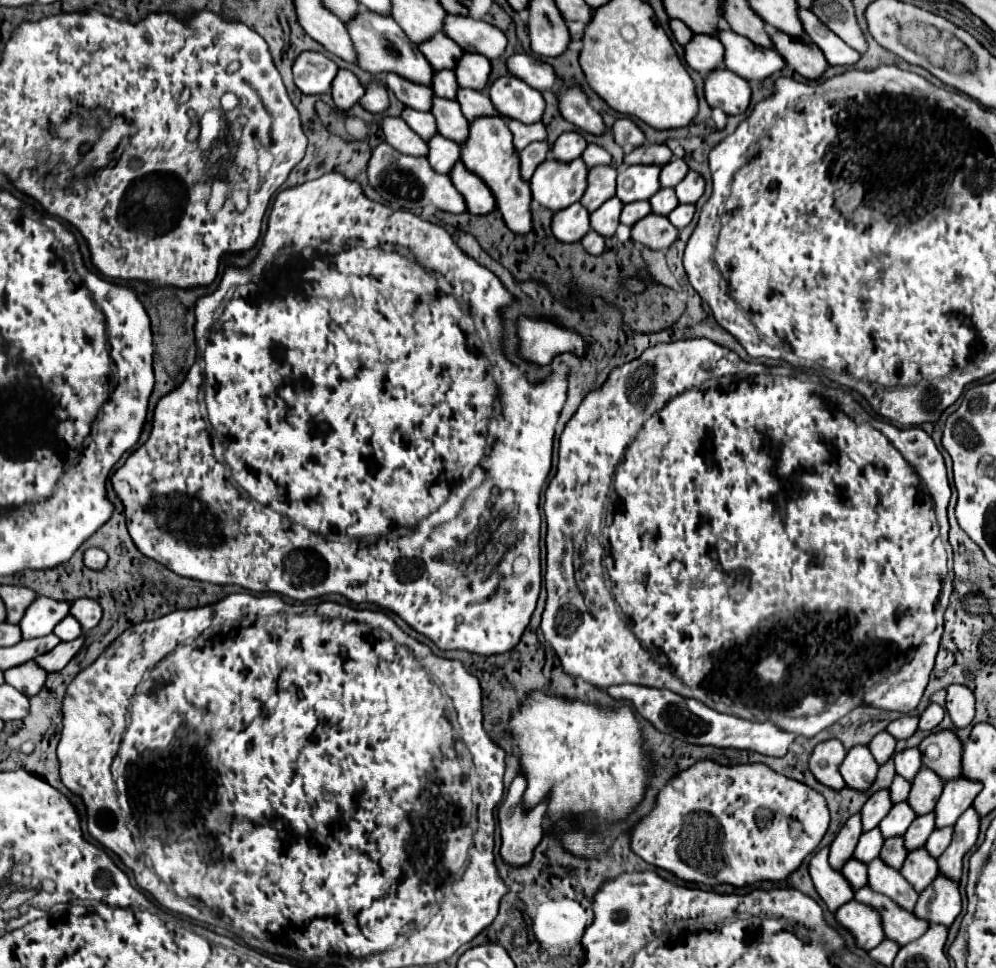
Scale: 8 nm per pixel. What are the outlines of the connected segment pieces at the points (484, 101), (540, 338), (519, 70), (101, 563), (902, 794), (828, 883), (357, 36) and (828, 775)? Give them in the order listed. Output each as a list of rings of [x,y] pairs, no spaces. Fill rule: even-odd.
[[[459,89],[457,101],[463,109],[463,115],[469,121],[475,121],[479,117],[501,117],[501,113],[491,103],[489,95],[485,91],[473,91],[473,89]]]
[[[527,317],[519,319],[521,357],[539,365],[549,365],[551,359],[563,351],[577,355],[585,353],[585,341],[571,329],[561,329],[551,321],[533,321]]]
[[[515,53],[507,59],[507,67],[515,77],[521,77],[537,91],[547,91],[555,85],[557,73],[549,63],[543,63],[527,53]]]
[[[87,549],[85,551],[85,565],[89,569],[103,569],[107,565],[107,553],[103,549]]]
[[[895,775],[893,785],[891,785],[891,801],[893,801],[893,803],[905,801],[905,799],[907,799],[907,795],[909,795],[909,789],[911,789],[911,783],[907,783],[907,779],[905,779],[905,777]]]
[[[823,847],[819,853],[815,853],[809,865],[809,873],[821,899],[827,903],[831,911],[837,911],[841,905],[853,899],[855,891],[841,871],[831,869],[827,857],[829,857],[829,847]]]
[[[361,9],[361,13],[347,23],[347,29],[359,53],[361,69],[369,73],[399,73],[401,77],[407,77],[409,81],[415,81],[419,85],[431,85],[435,69],[431,67],[427,57],[419,51],[419,45],[407,37],[407,33],[395,23],[393,17],[377,15],[371,13],[369,9]]]
[[[829,739],[819,743],[809,759],[809,767],[815,779],[831,789],[843,789],[845,781],[839,773],[839,767],[845,759],[845,753],[847,751],[839,739]]]

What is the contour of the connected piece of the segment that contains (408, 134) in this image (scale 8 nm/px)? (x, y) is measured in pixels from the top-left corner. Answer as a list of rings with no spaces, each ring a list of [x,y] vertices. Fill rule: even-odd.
[[[385,117],[383,133],[385,133],[387,143],[399,153],[413,155],[413,157],[429,155],[429,145],[405,121],[401,121],[401,117]]]

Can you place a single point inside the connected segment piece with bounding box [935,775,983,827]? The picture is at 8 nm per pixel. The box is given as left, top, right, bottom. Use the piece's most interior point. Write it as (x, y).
(959, 793)

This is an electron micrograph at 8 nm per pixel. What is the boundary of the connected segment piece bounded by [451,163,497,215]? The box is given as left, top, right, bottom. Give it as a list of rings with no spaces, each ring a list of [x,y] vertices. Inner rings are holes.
[[[463,163],[455,165],[451,171],[451,181],[459,189],[459,193],[465,197],[467,211],[473,215],[487,215],[495,211],[495,197],[491,189],[485,185],[481,177],[471,173]]]

